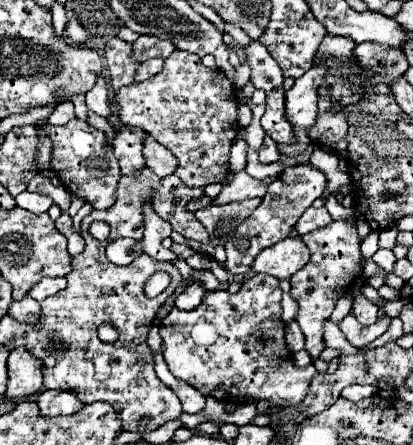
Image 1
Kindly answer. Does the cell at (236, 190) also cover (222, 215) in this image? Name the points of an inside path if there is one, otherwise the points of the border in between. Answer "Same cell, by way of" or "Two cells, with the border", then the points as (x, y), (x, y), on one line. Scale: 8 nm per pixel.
Two cells, with the border (212, 205), (223, 206), (224, 204), (230, 204), (230, 202), (241, 202), (242, 200), (247, 200), (248, 198), (263, 198)

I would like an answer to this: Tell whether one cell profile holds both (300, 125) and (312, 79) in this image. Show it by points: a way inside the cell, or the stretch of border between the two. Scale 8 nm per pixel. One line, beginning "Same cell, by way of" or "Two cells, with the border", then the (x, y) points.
Same cell, by way of (307, 102)

